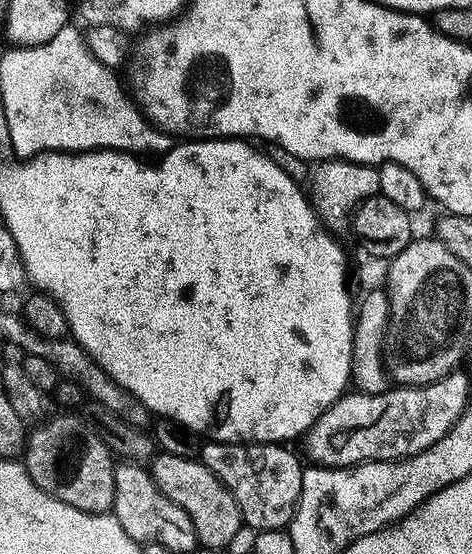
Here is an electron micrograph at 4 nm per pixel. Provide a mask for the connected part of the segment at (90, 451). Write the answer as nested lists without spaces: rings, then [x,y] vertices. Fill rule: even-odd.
[[[64,414],[68,416],[56,416],[53,420],[45,422],[41,428],[36,428],[27,433],[24,451],[22,453],[22,463],[30,474],[30,478],[46,494],[66,502],[66,506],[74,506],[78,510],[87,512],[112,512],[114,502],[114,474],[116,464],[114,463],[114,453],[108,449],[99,431],[91,423],[79,420],[76,414]]]

